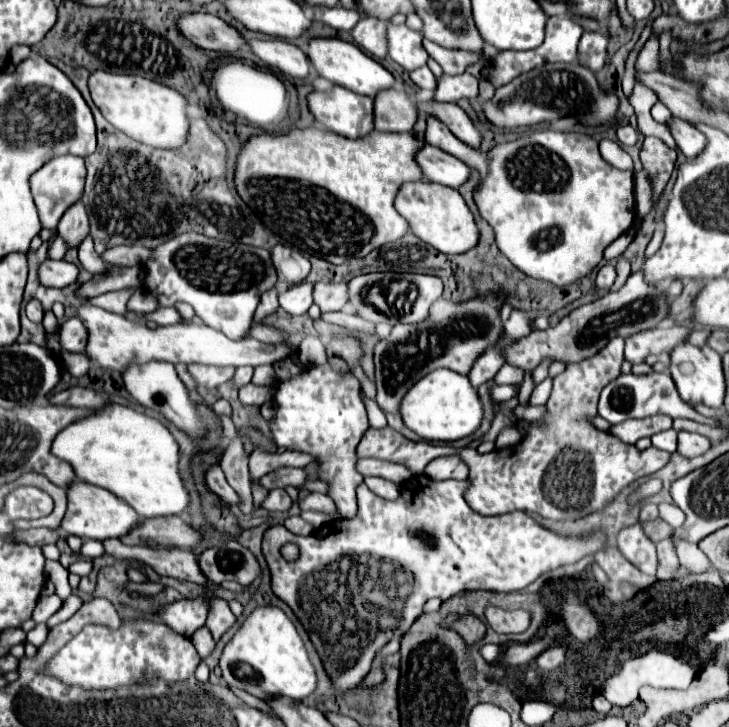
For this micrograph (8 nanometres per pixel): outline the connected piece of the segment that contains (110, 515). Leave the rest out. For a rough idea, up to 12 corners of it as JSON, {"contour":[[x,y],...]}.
{"contour":[[80,480],[68,486],[66,534],[102,542],[140,526],[124,500]]}

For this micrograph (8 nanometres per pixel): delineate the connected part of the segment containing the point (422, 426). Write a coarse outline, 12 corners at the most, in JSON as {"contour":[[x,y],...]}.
{"contour":[[438,368],[400,404],[424,440],[456,442],[484,408],[468,376]]}

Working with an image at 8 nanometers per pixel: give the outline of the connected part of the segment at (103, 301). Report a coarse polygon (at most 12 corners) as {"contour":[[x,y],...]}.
{"contour":[[134,288],[108,292],[90,299],[95,306],[126,315]]}

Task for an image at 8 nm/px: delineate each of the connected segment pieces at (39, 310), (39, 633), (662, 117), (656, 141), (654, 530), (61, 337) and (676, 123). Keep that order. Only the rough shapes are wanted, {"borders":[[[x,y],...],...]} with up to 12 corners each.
{"borders":[[[38,300],[26,304],[26,316],[42,322],[44,308]],[[40,622],[26,634],[38,648],[48,634],[46,622]],[[662,102],[652,106],[652,118],[656,122],[668,124],[672,118]],[[644,138],[640,160],[654,176],[656,200],[674,170],[676,152]],[[662,518],[642,522],[644,534],[652,542],[666,540],[672,526]],[[76,318],[58,330],[64,352],[84,352],[88,334]],[[670,120],[676,146],[686,158],[704,152],[708,138],[684,120]]]}

